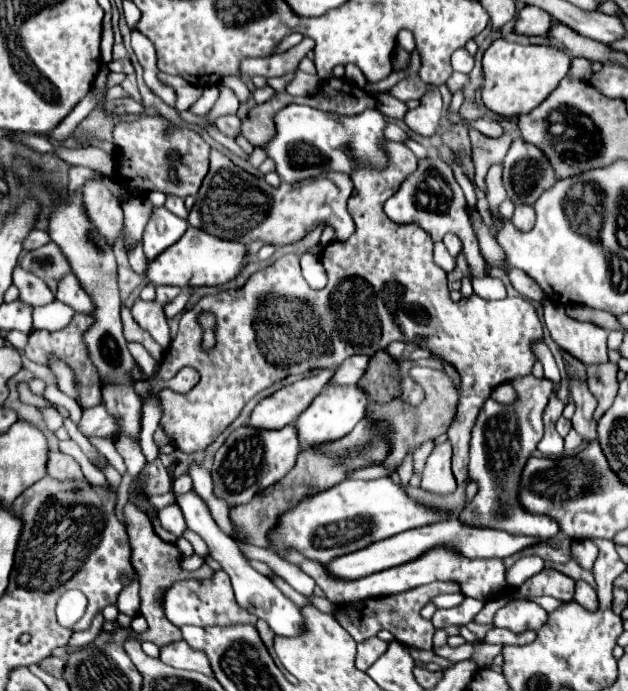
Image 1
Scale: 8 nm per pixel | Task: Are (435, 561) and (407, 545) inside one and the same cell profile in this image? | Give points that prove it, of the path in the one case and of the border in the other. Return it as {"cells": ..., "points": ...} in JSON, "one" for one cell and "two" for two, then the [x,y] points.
{"cells":"two","points":[[391,568],[411,563],[412,560],[419,559],[420,556],[425,555],[427,551],[441,546],[457,551],[463,558]]}

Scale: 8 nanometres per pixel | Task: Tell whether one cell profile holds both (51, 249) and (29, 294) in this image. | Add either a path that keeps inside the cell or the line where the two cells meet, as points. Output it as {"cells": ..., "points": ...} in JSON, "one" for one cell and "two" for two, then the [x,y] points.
{"cells":"two","points":[[19,265],[24,270],[41,278],[55,295]]}

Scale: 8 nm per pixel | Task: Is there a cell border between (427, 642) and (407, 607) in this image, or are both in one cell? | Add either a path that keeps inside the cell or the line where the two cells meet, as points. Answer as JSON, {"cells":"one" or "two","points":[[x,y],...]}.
{"cells":"one","points":[[430,634]]}

